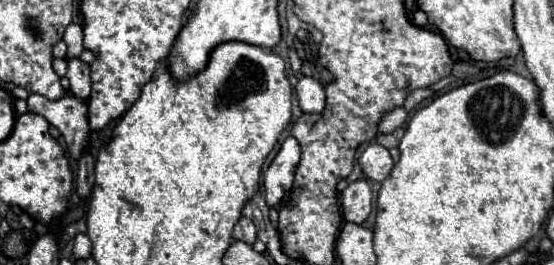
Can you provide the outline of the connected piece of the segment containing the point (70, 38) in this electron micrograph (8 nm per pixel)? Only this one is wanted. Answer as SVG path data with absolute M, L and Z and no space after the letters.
M68 25L66 33L64 33L64 43L68 45L66 59L78 57L84 51L84 47L82 47L82 27L80 25Z

